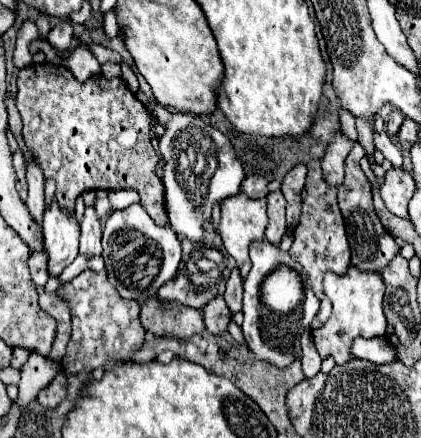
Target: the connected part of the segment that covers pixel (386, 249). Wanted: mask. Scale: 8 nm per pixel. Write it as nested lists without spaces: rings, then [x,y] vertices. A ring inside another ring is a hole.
[[[355,142],[353,150],[349,152],[349,156],[345,160],[345,182],[343,182],[343,188],[339,188],[339,208],[341,208],[341,214],[343,214],[347,238],[349,238],[349,244],[351,244],[351,264],[359,270],[379,272],[399,254],[399,246],[393,240],[393,236],[385,230],[385,226],[381,224],[379,216],[373,210],[371,184],[369,184],[367,176],[363,174],[361,166],[359,166],[359,160],[363,156],[365,156],[365,148],[359,142]]]

